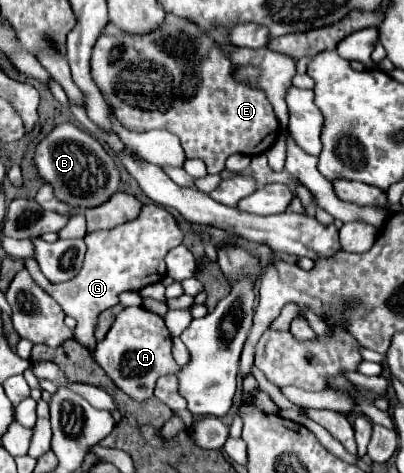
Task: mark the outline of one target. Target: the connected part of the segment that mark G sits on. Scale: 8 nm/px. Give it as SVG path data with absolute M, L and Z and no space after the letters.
M149 203L143 207L141 215L129 223L121 223L107 231L93 231L85 237L87 253L85 263L81 271L65 281L65 283L51 283L45 279L45 275L39 271L39 265L35 259L25 259L25 267L35 283L41 285L43 291L47 291L65 311L65 315L71 315L77 325L73 329L75 341L83 345L89 353L93 353L95 347L95 325L97 317L119 303L119 295L123 291L139 291L151 283L163 281L165 277L165 255L171 247L181 245L183 231L179 229L175 217L159 207L157 203Z

